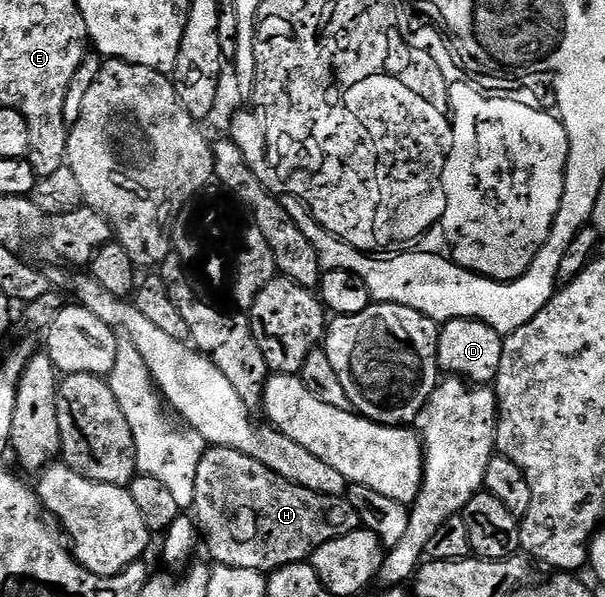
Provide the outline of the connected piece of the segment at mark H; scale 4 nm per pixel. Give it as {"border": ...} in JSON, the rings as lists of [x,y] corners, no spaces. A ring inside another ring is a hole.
{"border":[[[216,447],[206,448],[198,465],[191,516],[217,565],[258,571],[304,562],[323,543],[362,528],[345,497],[307,491],[239,451]]]}

